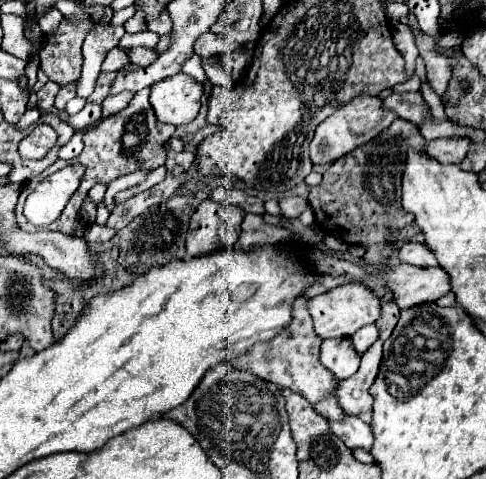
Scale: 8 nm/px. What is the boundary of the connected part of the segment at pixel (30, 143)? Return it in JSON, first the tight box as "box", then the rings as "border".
{"box":[20,125,56,159],"border":[[[38,125],[26,139],[20,141],[20,155],[26,159],[42,159],[56,141],[56,133],[54,129],[50,129],[50,125]]]}

